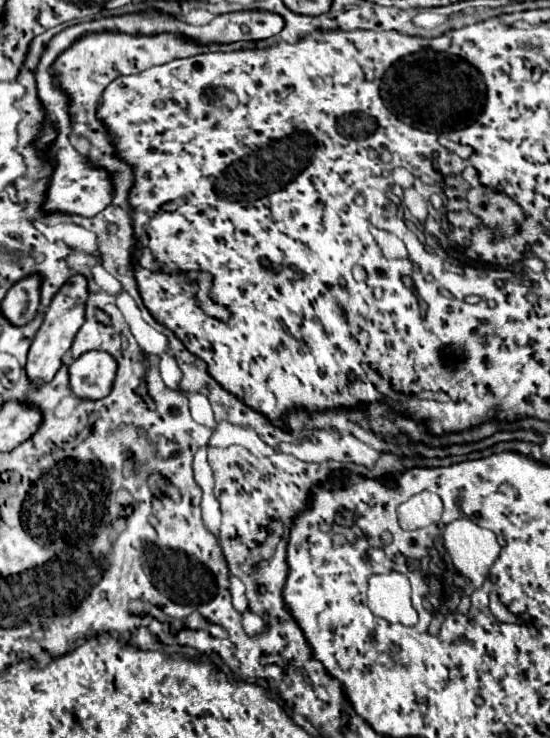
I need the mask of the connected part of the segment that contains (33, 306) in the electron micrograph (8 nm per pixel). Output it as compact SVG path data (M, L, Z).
M29 274L11 286L1 304L3 314L11 324L27 324L35 318L35 312L39 310L41 282L43 278L39 274Z

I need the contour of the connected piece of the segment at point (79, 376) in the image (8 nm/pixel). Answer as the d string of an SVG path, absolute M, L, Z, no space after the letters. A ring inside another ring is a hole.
M103 350L85 352L69 368L71 390L77 398L99 400L111 392L117 374L117 360Z

